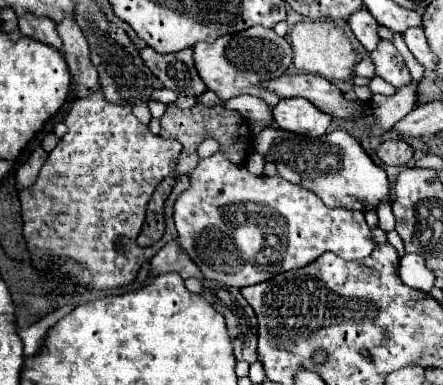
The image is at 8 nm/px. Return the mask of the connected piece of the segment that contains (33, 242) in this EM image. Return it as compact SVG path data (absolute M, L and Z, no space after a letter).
M102 91L74 101L64 123L68 133L50 151L36 183L20 191L24 239L32 261L40 267L42 259L72 259L86 269L86 275L76 275L78 283L92 289L128 285L136 279L142 265L178 235L172 221L172 207L176 197L188 189L186 175L176 175L170 199L164 203L166 231L162 239L146 249L136 243L146 217L146 205L156 185L176 173L182 151L180 141L154 135L148 125L134 117L132 107L108 103Z

